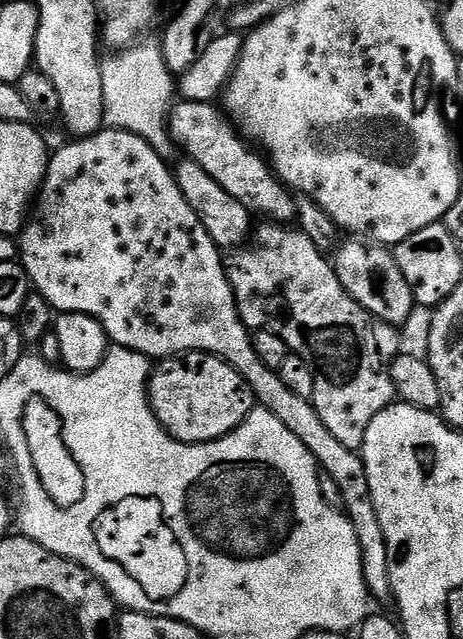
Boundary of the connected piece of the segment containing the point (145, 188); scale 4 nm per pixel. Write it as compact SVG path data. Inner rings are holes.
M103 127L102 131L94 132L91 136L74 138L69 142L71 144L64 145L58 153L55 151L51 155L50 165L46 167L46 176L42 180L40 195L36 200L36 207L20 233L20 263L26 267L26 273L30 276L33 291L39 292L53 306L55 313L79 312L85 316L96 318L96 322L100 322L100 326L104 326L107 341L111 345L136 350L151 358L173 358L187 352L204 352L207 356L215 356L228 366L232 366L232 370L236 370L236 374L240 374L240 378L244 378L244 382L249 386L257 407L276 414L276 418L280 418L280 422L284 422L284 426L288 426L288 430L292 430L292 434L296 434L296 438L300 438L300 442L304 442L304 446L308 446L308 450L318 461L319 469L333 478L340 486L343 499L342 508L347 518L352 522L352 530L356 530L356 542L360 542L362 547L362 565L364 566L366 589L370 591L370 595L375 601L389 601L393 597L394 591L390 585L388 546L384 542L384 530L380 527L380 518L376 518L376 505L372 503L372 490L368 486L368 470L364 470L362 457L358 452L348 450L348 446L343 446L328 431L328 426L324 426L324 422L320 422L320 414L316 414L313 403L300 398L300 394L295 394L284 382L284 378L280 378L277 368L269 368L264 366L264 362L260 362L260 354L256 354L253 335L250 329L244 326L244 322L238 313L236 298L232 294L232 286L226 277L223 253L218 245L212 242L208 230L204 230L196 210L192 210L192 206L188 206L188 198L184 198L180 186L174 180L171 165L162 160L160 154L156 154L156 150L152 150L152 146L148 146L148 142L144 142L144 138L136 138L136 134L125 132L119 128Z

